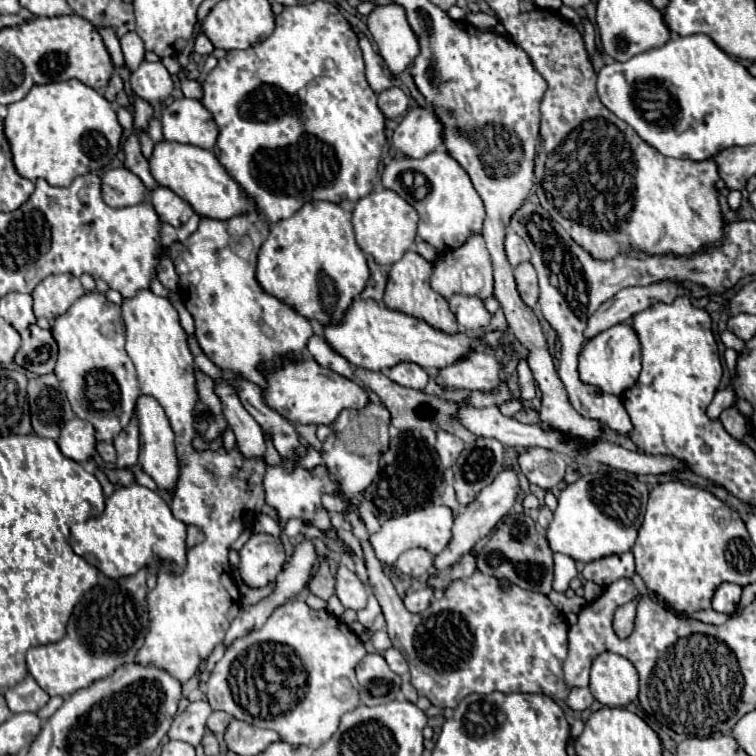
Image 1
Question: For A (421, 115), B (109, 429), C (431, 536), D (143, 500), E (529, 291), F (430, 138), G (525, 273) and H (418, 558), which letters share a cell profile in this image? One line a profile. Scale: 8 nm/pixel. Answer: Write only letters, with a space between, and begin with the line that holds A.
A F
B
C
D
E G
H

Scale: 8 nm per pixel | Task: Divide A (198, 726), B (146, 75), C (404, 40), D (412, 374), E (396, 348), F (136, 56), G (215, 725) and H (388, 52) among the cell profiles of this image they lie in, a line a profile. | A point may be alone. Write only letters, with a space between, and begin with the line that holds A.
A
B
C H
D
E
F
G

